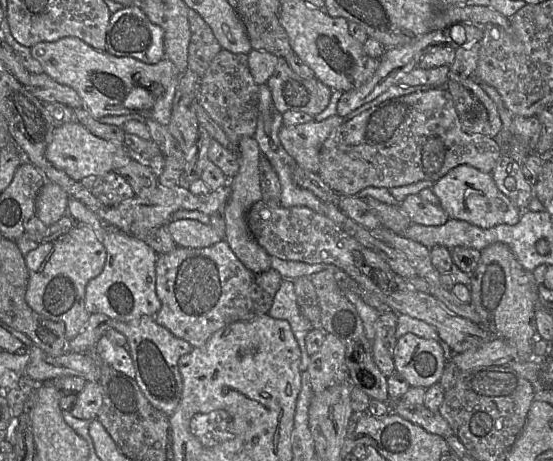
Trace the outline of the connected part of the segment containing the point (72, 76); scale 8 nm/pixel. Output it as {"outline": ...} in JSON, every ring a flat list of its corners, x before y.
{"outline":[[72,36,37,43,30,50,31,56,40,62,43,73,74,89,81,99,82,108,94,119,135,114,164,126,170,122,172,100,180,74,169,59,164,57,155,64,146,64,135,58,97,51]]}

